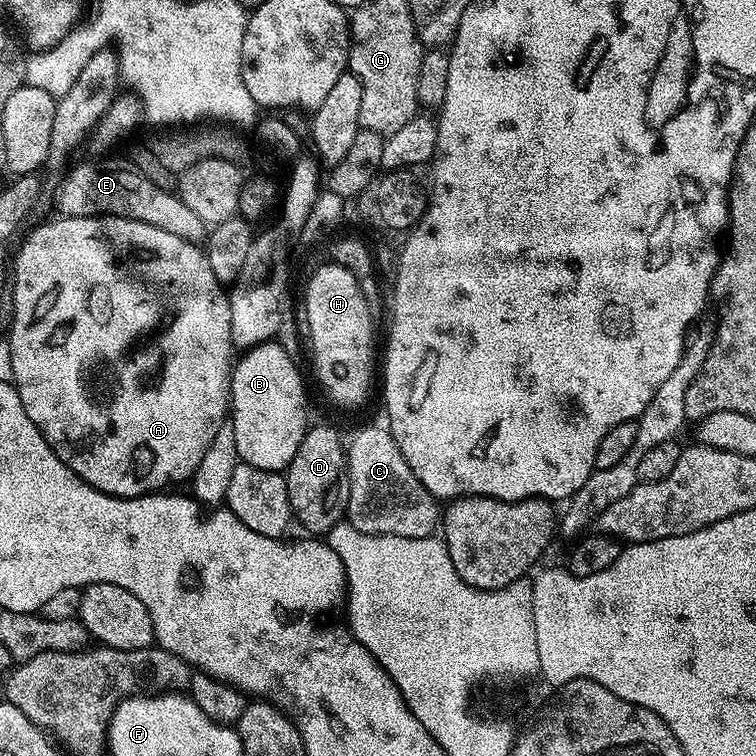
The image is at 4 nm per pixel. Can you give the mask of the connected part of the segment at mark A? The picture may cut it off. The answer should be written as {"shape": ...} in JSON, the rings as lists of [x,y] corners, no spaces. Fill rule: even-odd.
{"shape":[[[65,216],[55,219],[49,224],[38,225],[36,232],[30,233],[28,240],[21,242],[20,265],[17,268],[15,265],[10,276],[10,293],[12,292],[12,341],[8,344],[9,350],[12,351],[12,376],[10,375],[10,380],[11,383],[15,384],[16,392],[22,398],[22,406],[26,406],[26,414],[30,414],[34,426],[38,426],[38,430],[44,435],[46,442],[54,450],[54,454],[58,454],[58,458],[62,458],[62,462],[66,466],[70,466],[70,470],[74,470],[74,474],[78,474],[87,484],[94,486],[99,492],[105,492],[111,496],[147,496],[157,490],[167,489],[164,488],[167,484],[176,484],[179,480],[187,481],[198,470],[199,462],[205,457],[206,450],[213,442],[218,428],[230,416],[234,347],[230,332],[229,293],[226,291],[225,285],[220,284],[218,278],[214,278],[214,270],[210,270],[207,251],[200,244],[186,242],[182,238],[170,234],[167,230],[158,230],[158,226],[150,226],[146,222],[138,222],[137,220],[127,220],[121,216]]]}

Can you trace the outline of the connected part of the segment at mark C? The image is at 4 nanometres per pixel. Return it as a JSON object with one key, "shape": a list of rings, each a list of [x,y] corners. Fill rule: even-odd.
{"shape":[[[368,424],[353,434],[347,441],[348,454],[348,511],[347,523],[353,524],[359,532],[368,536],[397,536],[398,538],[426,538],[437,531],[438,521],[442,516],[442,508],[436,497],[432,496],[426,486],[410,470],[402,450],[394,442],[392,433],[387,427]]]}

